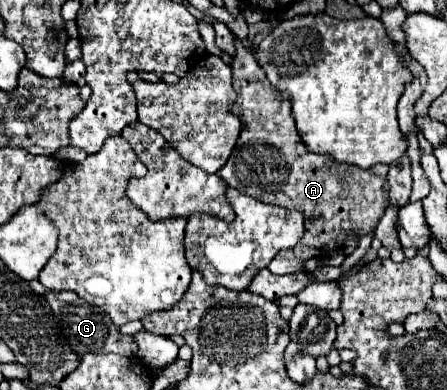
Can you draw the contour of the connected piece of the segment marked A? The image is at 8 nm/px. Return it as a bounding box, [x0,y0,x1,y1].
[218,40,388,274]

